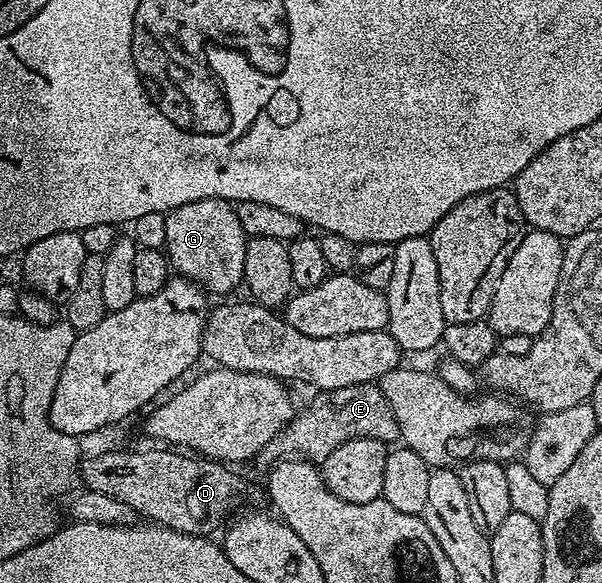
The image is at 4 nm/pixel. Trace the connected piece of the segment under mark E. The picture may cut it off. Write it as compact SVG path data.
M380 383L343 386L343 390L317 392L314 400L305 409L298 411L278 436L260 452L259 460L272 466L289 457L310 462L323 462L343 442L359 438L375 438L387 446L402 439L395 414L383 394Z

